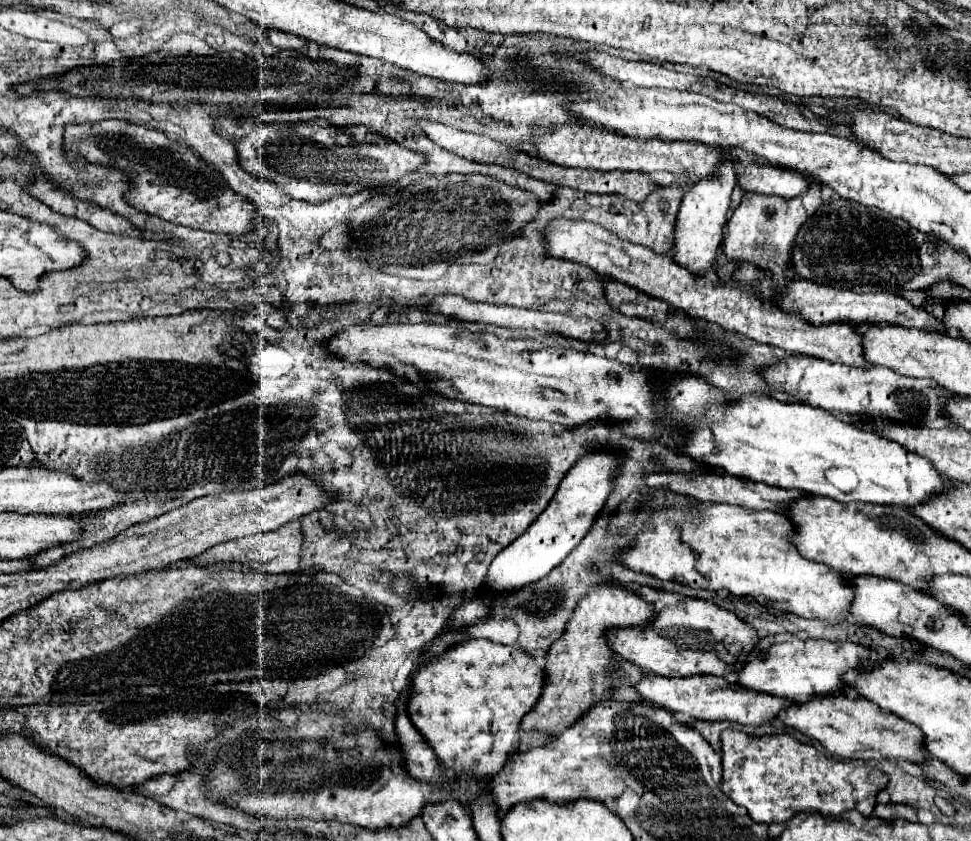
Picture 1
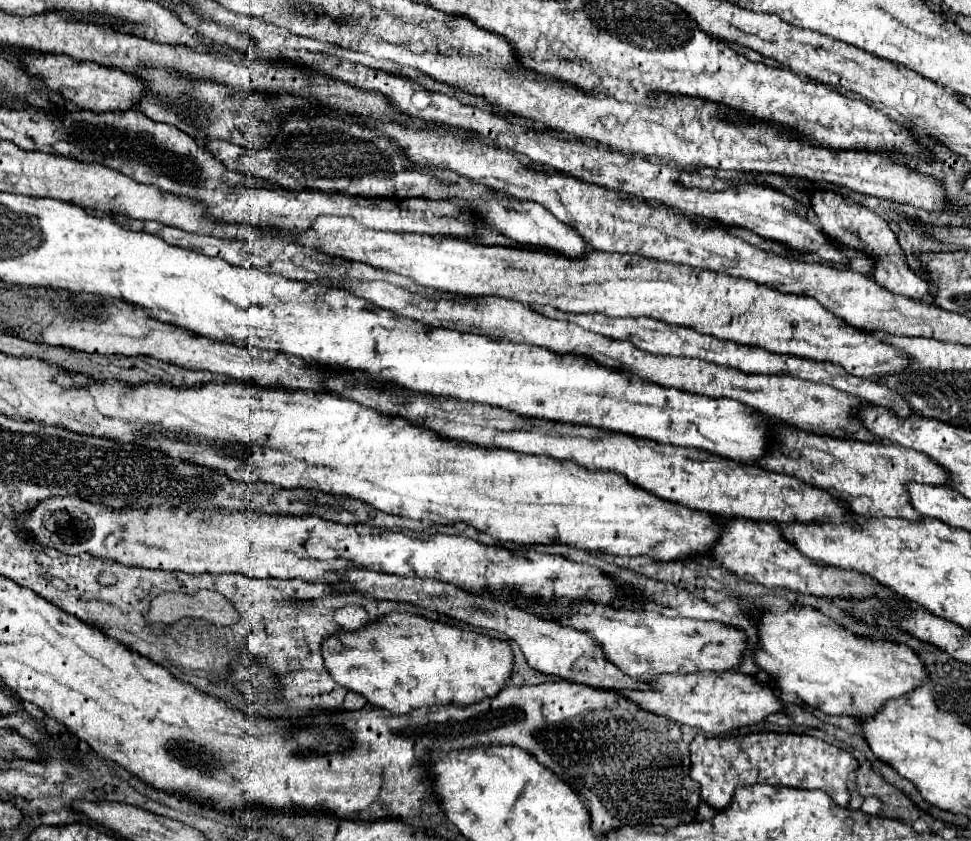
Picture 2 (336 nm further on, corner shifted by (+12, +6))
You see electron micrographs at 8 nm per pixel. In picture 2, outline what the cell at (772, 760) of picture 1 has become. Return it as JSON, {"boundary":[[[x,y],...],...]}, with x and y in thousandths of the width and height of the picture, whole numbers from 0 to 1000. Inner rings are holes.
{"boundary":[[[801,870],[768,873],[764,878],[746,878],[746,880],[719,873],[711,885],[711,899],[713,899],[711,923],[717,930],[721,930],[723,951],[737,963],[750,961],[756,942],[772,932],[849,939],[851,944],[857,946],[861,956],[873,958],[875,918],[884,913],[884,904],[867,889],[861,889],[836,875],[801,873]]]}

